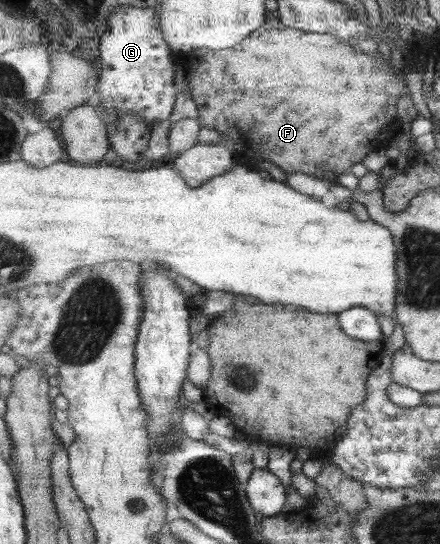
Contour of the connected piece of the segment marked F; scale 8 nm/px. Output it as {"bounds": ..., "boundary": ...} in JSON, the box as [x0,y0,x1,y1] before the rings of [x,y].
{"bounds":[171,21,411,178],"boundary":[[[265,21],[263,27],[256,29],[247,39],[237,44],[237,47],[227,48],[221,53],[205,50],[200,52],[198,49],[191,51],[173,53],[171,52],[171,61],[175,65],[181,65],[183,74],[188,80],[188,88],[193,95],[193,101],[199,105],[201,111],[201,120],[205,128],[214,129],[225,140],[225,145],[229,145],[235,151],[238,163],[249,167],[249,169],[258,169],[259,161],[267,160],[276,164],[289,175],[291,173],[303,173],[315,178],[323,176],[324,173],[337,172],[338,175],[349,173],[355,163],[362,161],[373,151],[382,152],[389,147],[389,141],[393,139],[401,129],[401,119],[397,116],[397,101],[403,95],[411,94],[407,88],[407,81],[404,76],[393,75],[391,72],[389,59],[383,59],[381,53],[375,57],[367,57],[365,53],[359,53],[355,47],[345,45],[337,41],[337,37],[329,37],[323,33],[307,33],[302,29],[290,28],[283,23],[271,25]]]}

